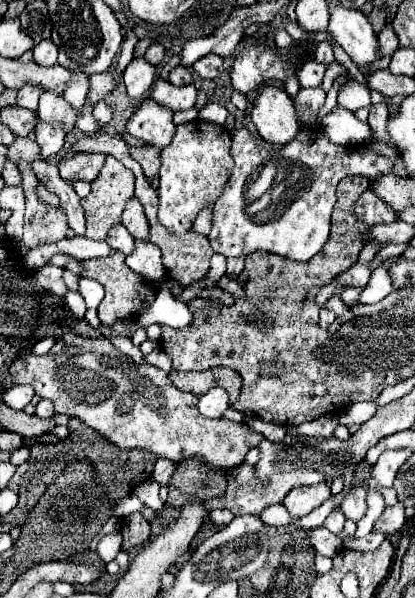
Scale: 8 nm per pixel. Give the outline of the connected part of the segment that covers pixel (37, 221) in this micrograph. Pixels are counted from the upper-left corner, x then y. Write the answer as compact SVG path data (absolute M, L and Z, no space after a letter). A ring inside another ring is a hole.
M19 165L23 175L23 187L25 187L25 233L21 237L23 245L33 249L39 245L55 243L67 235L67 217L63 207L53 207L47 203L41 203L35 193L37 177L35 173L25 165Z

